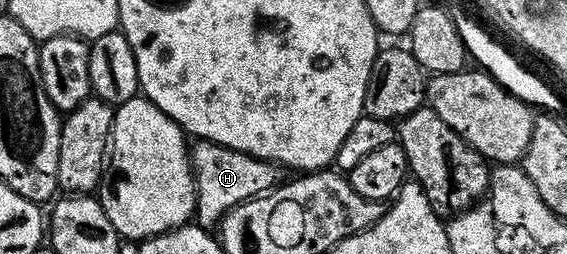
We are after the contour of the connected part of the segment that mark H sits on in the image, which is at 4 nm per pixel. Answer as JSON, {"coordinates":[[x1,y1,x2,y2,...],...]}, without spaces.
{"coordinates":[[195,139,190,148,190,171,194,174,196,223,207,230,217,229,222,215,245,200,263,195,279,183,279,165,261,160,234,148,225,148,211,140]]}

